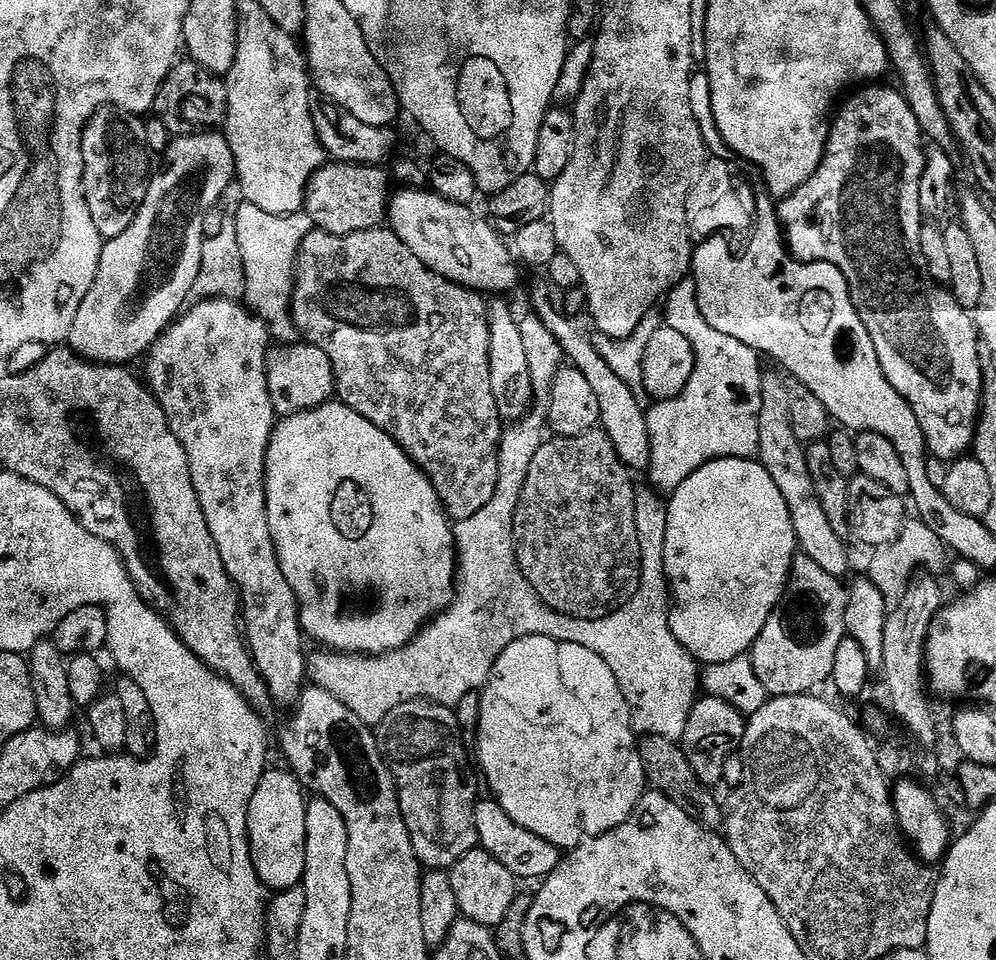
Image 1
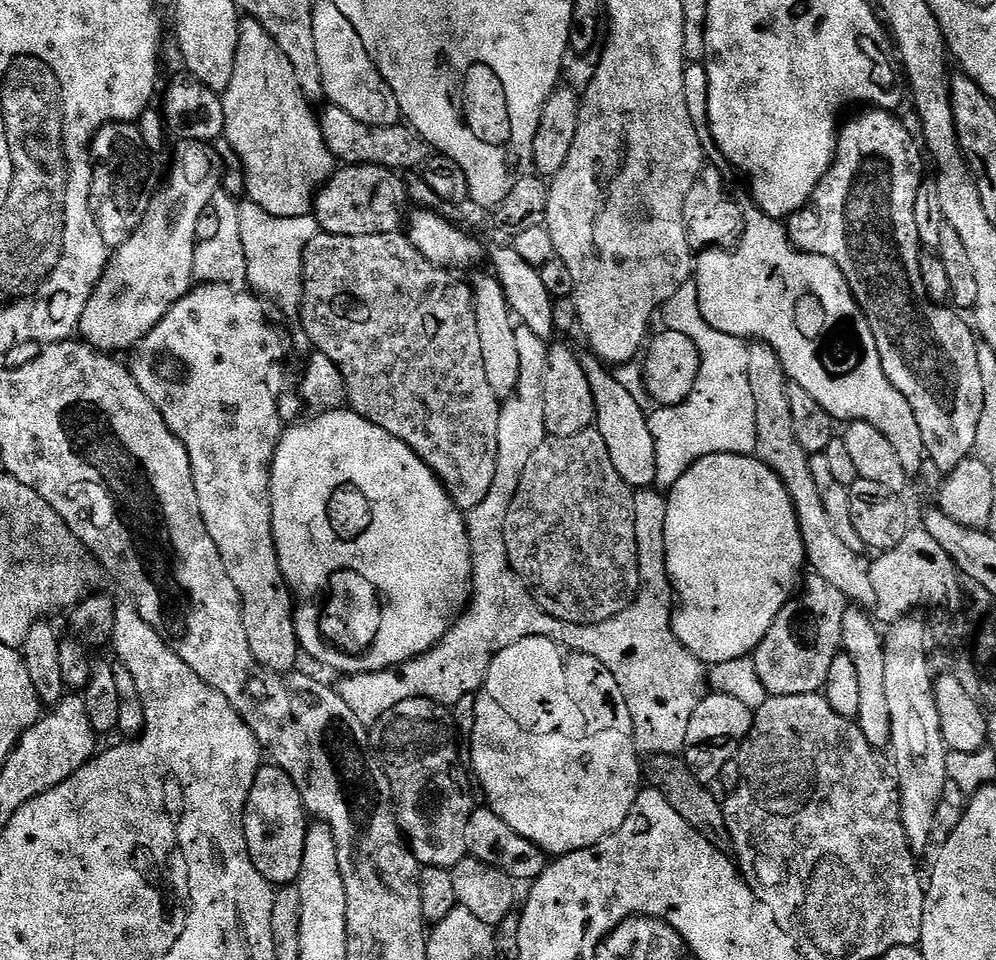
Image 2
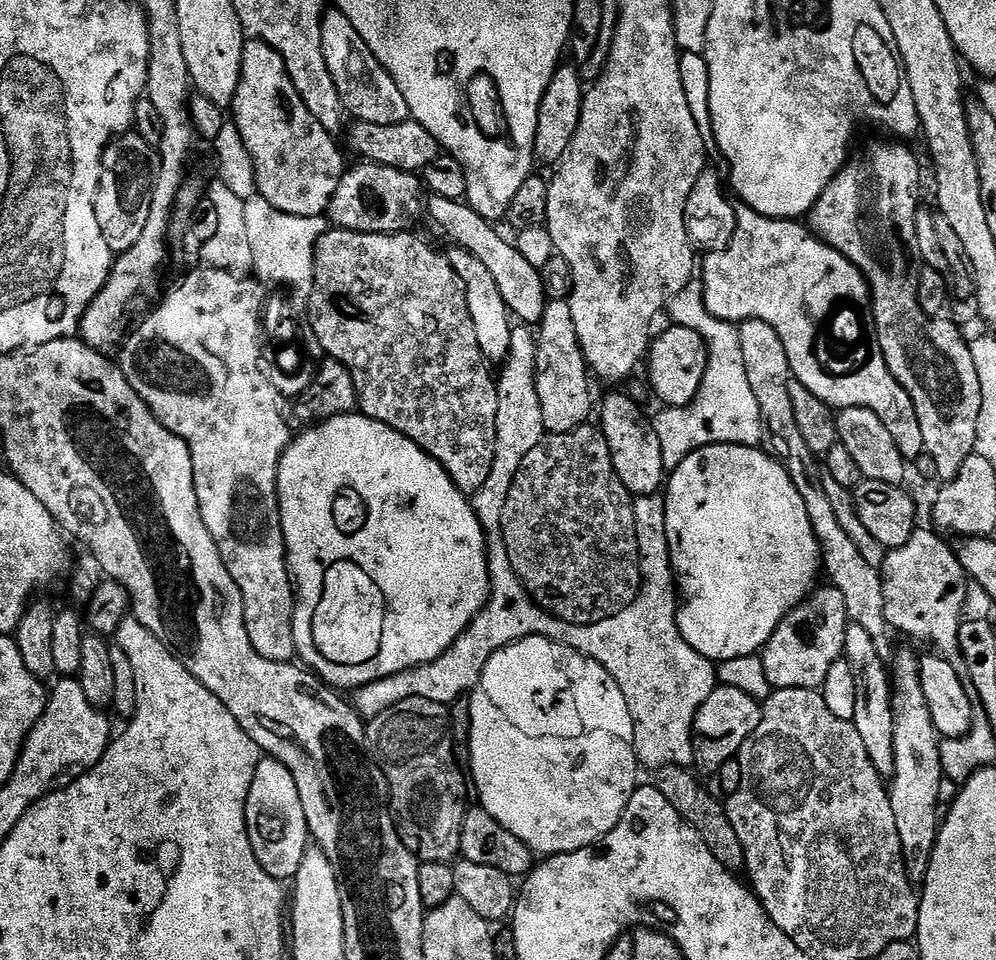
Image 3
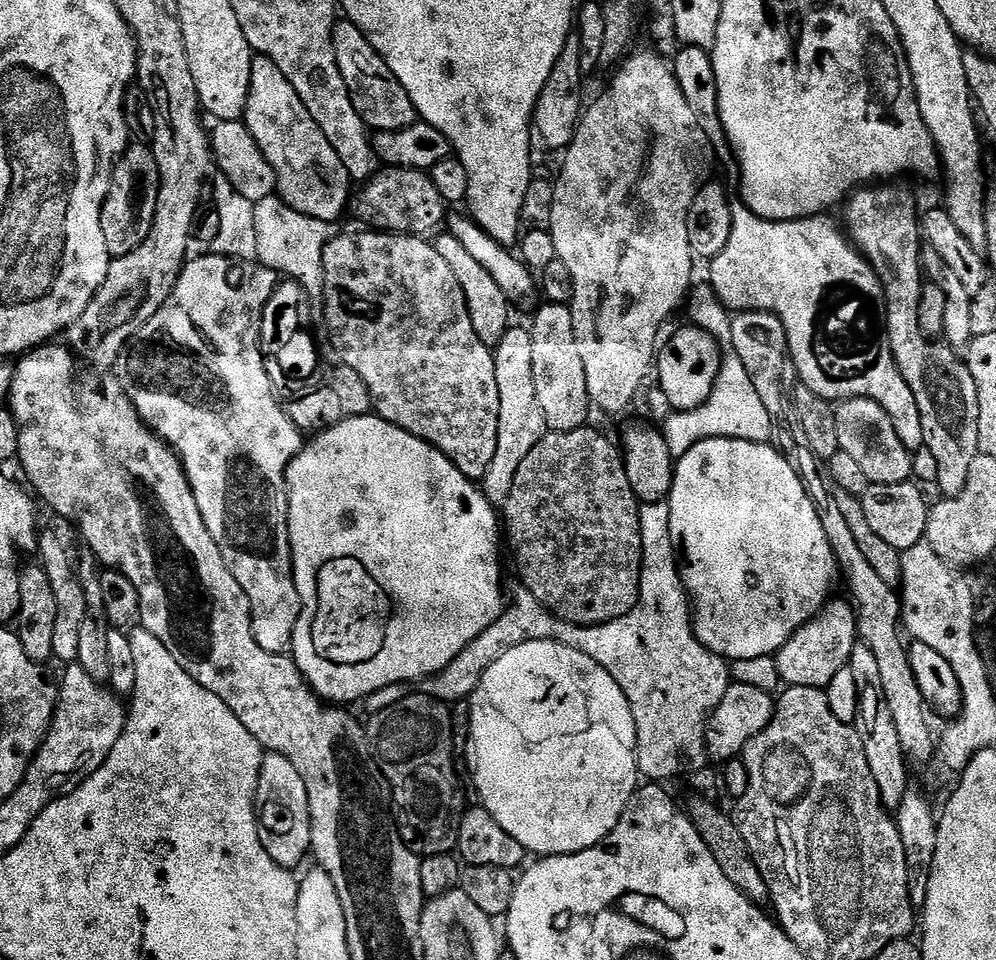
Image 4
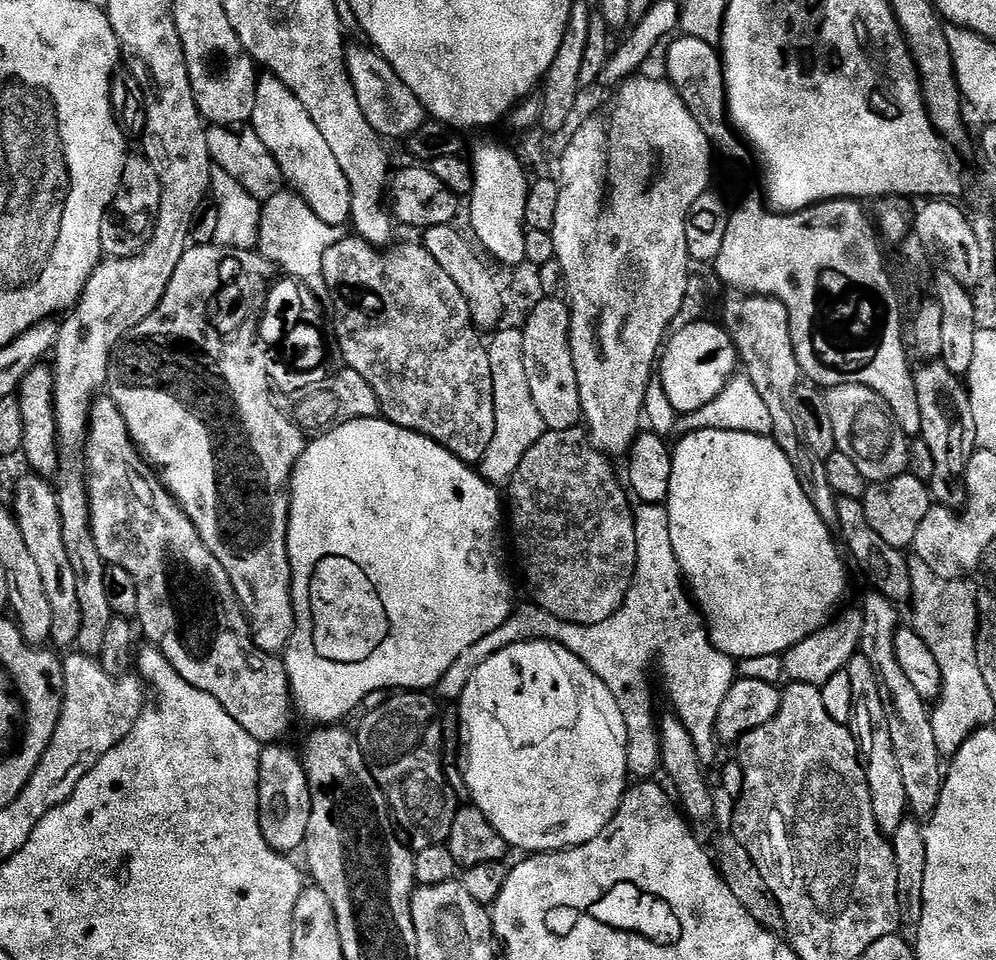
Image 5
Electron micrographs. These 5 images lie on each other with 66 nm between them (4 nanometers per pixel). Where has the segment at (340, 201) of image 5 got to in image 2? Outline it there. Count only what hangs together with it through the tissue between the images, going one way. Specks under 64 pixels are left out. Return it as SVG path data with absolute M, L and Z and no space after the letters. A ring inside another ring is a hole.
M241 19L234 78L230 78L230 86L222 93L222 99L226 110L223 139L232 143L233 150L240 158L247 199L278 218L313 215L316 194L332 177L338 161L326 144L317 113L312 113L313 105L302 94L302 86L290 58L256 19Z

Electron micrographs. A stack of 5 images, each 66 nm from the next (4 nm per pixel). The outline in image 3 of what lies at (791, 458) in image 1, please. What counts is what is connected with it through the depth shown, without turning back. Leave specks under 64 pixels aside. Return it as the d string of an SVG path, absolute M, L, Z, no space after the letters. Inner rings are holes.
M746 320L739 325L740 341L742 342L742 358L746 361L746 378L750 378L750 386L754 390L754 398L758 398L760 416L764 419L764 426L769 437L776 440L785 440L788 445L784 452L792 456L796 452L796 460L800 469L795 469L794 479L802 492L802 502L806 502L806 514L812 523L816 541L820 543L822 568L829 576L831 587L838 589L842 598L846 598L848 619L853 624L862 626L874 644L878 646L878 654L885 658L891 657L894 652L892 640L888 637L890 626L886 622L886 606L884 605L884 581L881 573L866 558L862 558L862 550L842 530L838 522L838 514L834 514L834 506L830 502L827 492L821 490L821 477L816 477L812 467L818 463L817 457L808 448L801 446L800 431L794 422L794 402L790 402L790 382L792 381L792 367L786 358L786 346L782 346L782 338L778 338L778 330L774 326L766 326L766 322Z

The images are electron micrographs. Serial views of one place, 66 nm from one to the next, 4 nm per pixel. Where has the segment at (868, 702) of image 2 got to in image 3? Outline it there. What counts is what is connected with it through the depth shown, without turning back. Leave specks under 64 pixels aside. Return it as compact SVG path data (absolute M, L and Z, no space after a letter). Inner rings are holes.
M849 623L846 630L846 642L844 643L844 656L852 669L856 671L856 679L862 701L854 721L858 734L862 734L862 742L866 745L866 752L870 754L870 760L874 762L874 770L885 778L891 778L894 774L894 722L896 721L896 709L894 707L894 687L890 679L890 668L885 657L878 654L878 646L874 644L874 638L858 624Z

